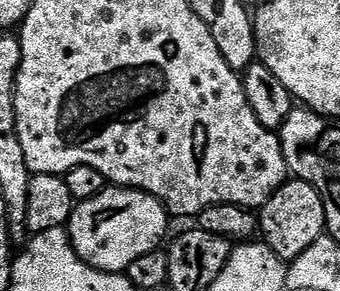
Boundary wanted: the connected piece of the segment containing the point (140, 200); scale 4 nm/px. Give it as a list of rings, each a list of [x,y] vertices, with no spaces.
[[[108,185],[94,197],[77,202],[73,206],[66,230],[72,248],[76,250],[78,257],[86,265],[99,271],[124,273],[127,272],[129,265],[138,261],[138,257],[151,251],[161,250],[162,244],[169,238],[168,219],[170,220],[169,211],[153,195],[148,195],[144,191],[137,191],[134,187]]]

